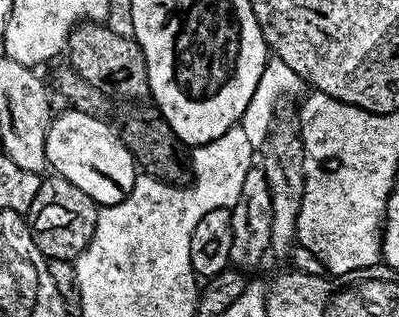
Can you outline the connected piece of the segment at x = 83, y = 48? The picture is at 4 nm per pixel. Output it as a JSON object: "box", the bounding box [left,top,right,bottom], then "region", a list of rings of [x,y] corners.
{"box":[68,21,150,99],"region":[[[90,21],[71,34],[68,44],[68,63],[76,73],[104,94],[120,99],[142,99],[150,95],[148,65],[137,39],[112,33],[102,21]]]}

